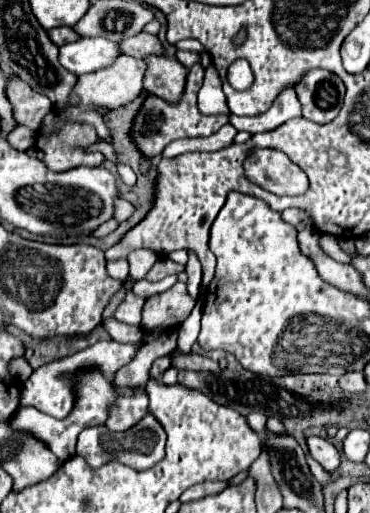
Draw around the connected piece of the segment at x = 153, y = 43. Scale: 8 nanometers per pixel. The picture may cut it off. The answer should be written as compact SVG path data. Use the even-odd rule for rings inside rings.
M141 31L139 35L133 35L131 39L125 39L125 41L119 41L119 49L127 55L133 55L133 57L143 57L143 55L149 55L149 53L163 53L163 47L159 43L159 39L155 35L149 35L145 31Z

